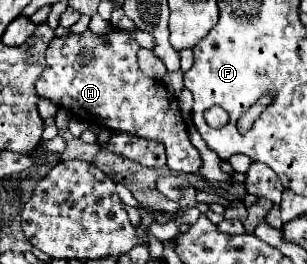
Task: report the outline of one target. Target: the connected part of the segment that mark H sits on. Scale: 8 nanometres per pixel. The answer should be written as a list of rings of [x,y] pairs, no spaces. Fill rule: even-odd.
[[[87,30],[83,34],[55,36],[47,48],[47,54],[45,54],[47,66],[45,66],[43,74],[39,76],[39,80],[35,82],[35,90],[41,98],[49,98],[61,110],[69,110],[69,114],[81,118],[87,124],[99,124],[101,128],[107,128],[107,130],[127,132],[133,136],[141,136],[141,138],[165,144],[167,166],[175,172],[195,174],[195,172],[199,172],[203,162],[201,162],[199,152],[189,142],[177,98],[167,92],[163,82],[141,74],[141,68],[137,64],[137,50],[139,50],[139,44],[135,40],[131,40],[127,30],[113,30],[105,36],[93,34],[91,30]]]

